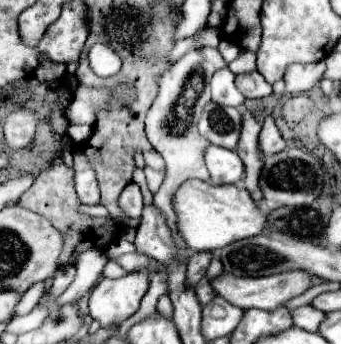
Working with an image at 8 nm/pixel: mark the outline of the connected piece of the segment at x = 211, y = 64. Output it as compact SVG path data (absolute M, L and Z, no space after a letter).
M201 47L201 49L193 49L187 51L181 59L177 59L161 77L159 77L159 93L151 105L151 111L145 117L145 133L149 143L153 145L155 151L161 153L161 157L165 159L167 165L167 175L165 181L161 183L159 191L153 197L153 203L165 211L167 215L167 223L173 229L173 237L177 247L181 249L181 259L189 259L189 249L185 247L183 239L177 235L175 229L175 213L171 207L171 197L175 193L175 189L187 181L187 179L203 179L209 181L209 173L203 161L203 151L209 147L207 139L203 139L195 127L195 123L199 121L201 109L209 99L209 81L211 75L219 69L225 67L225 59L221 57L221 53L215 47Z

